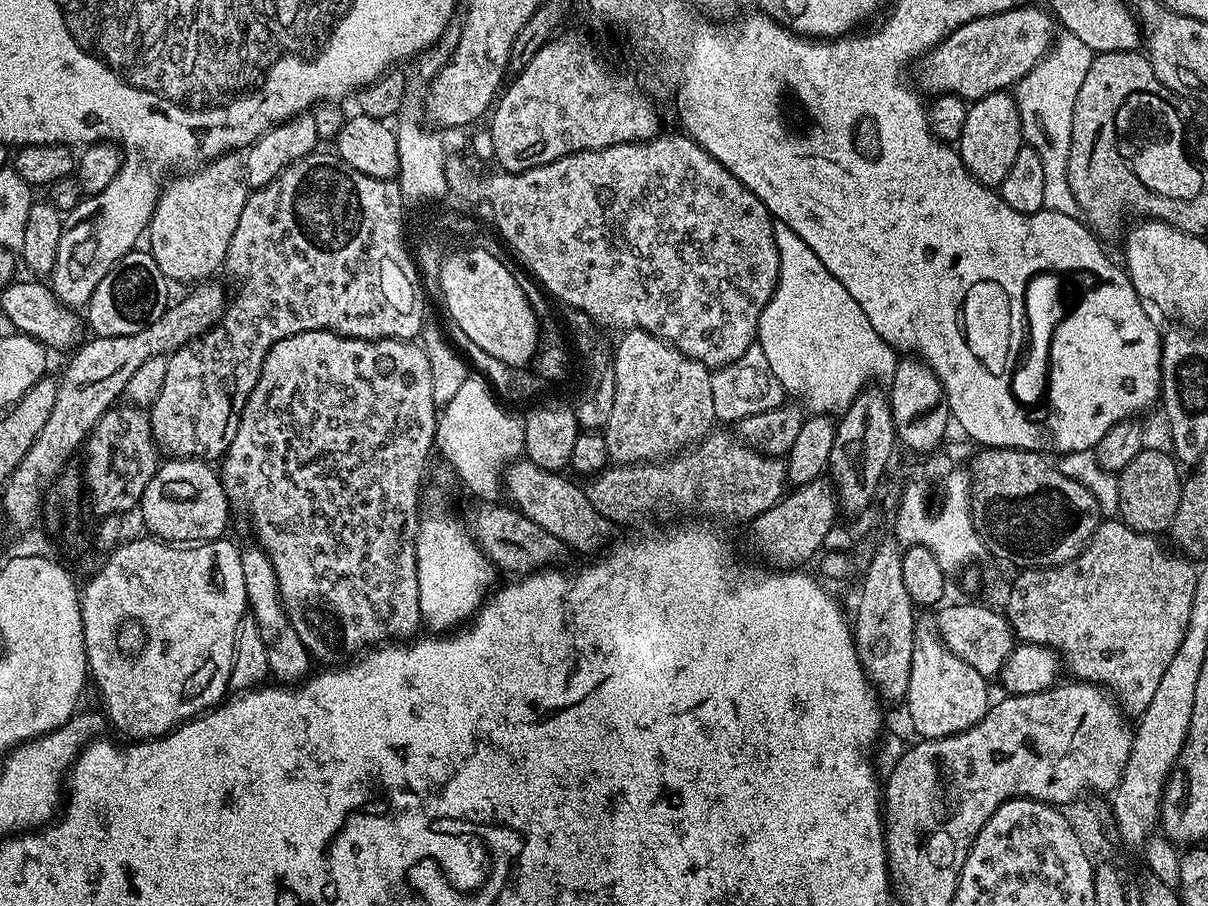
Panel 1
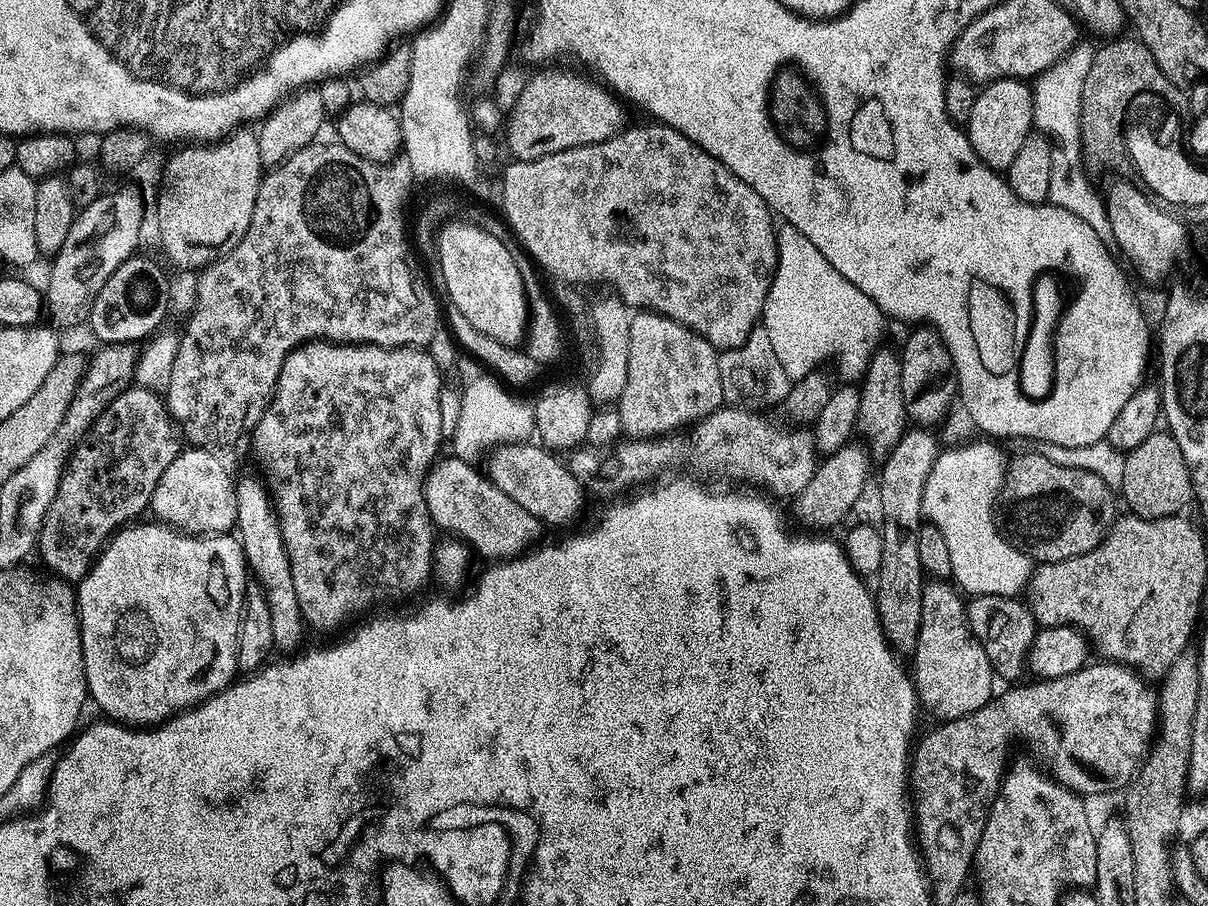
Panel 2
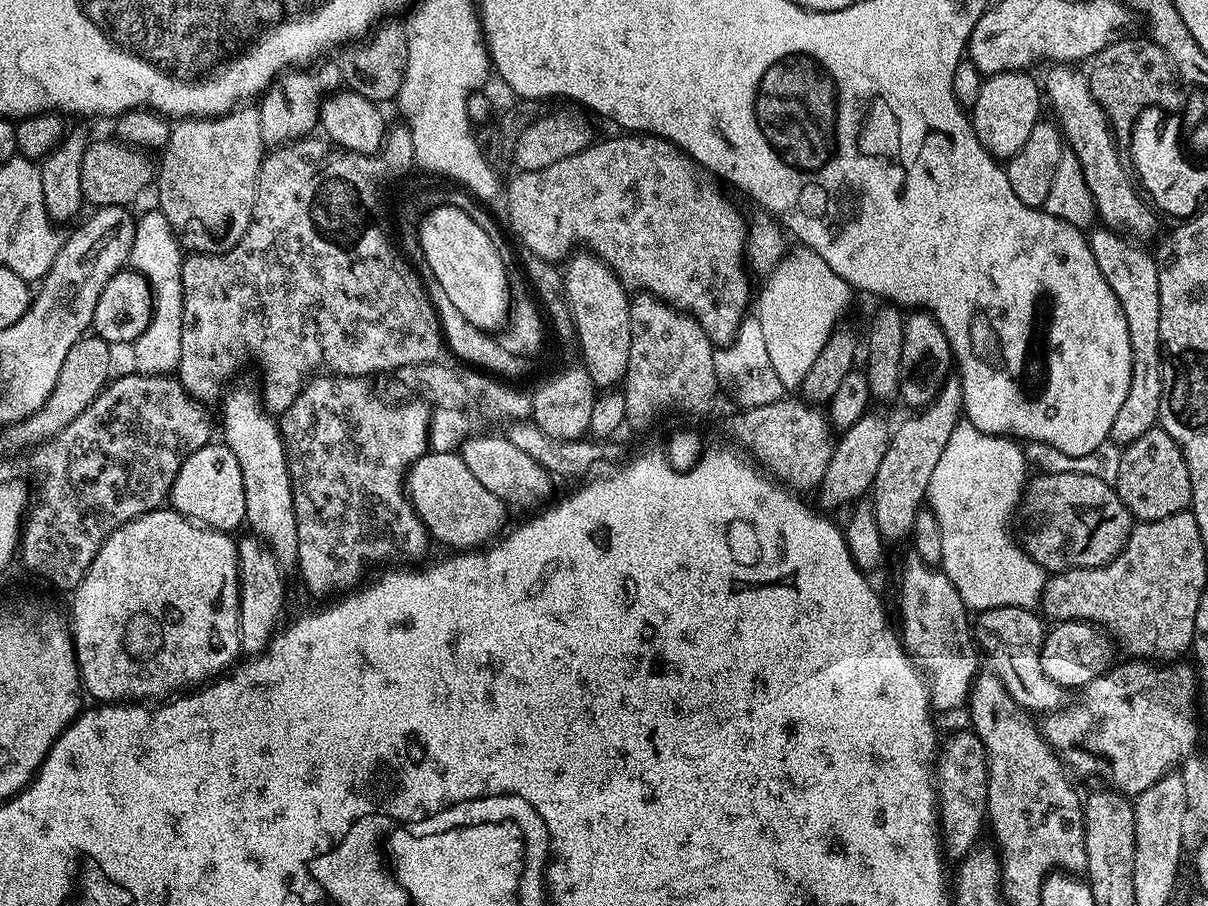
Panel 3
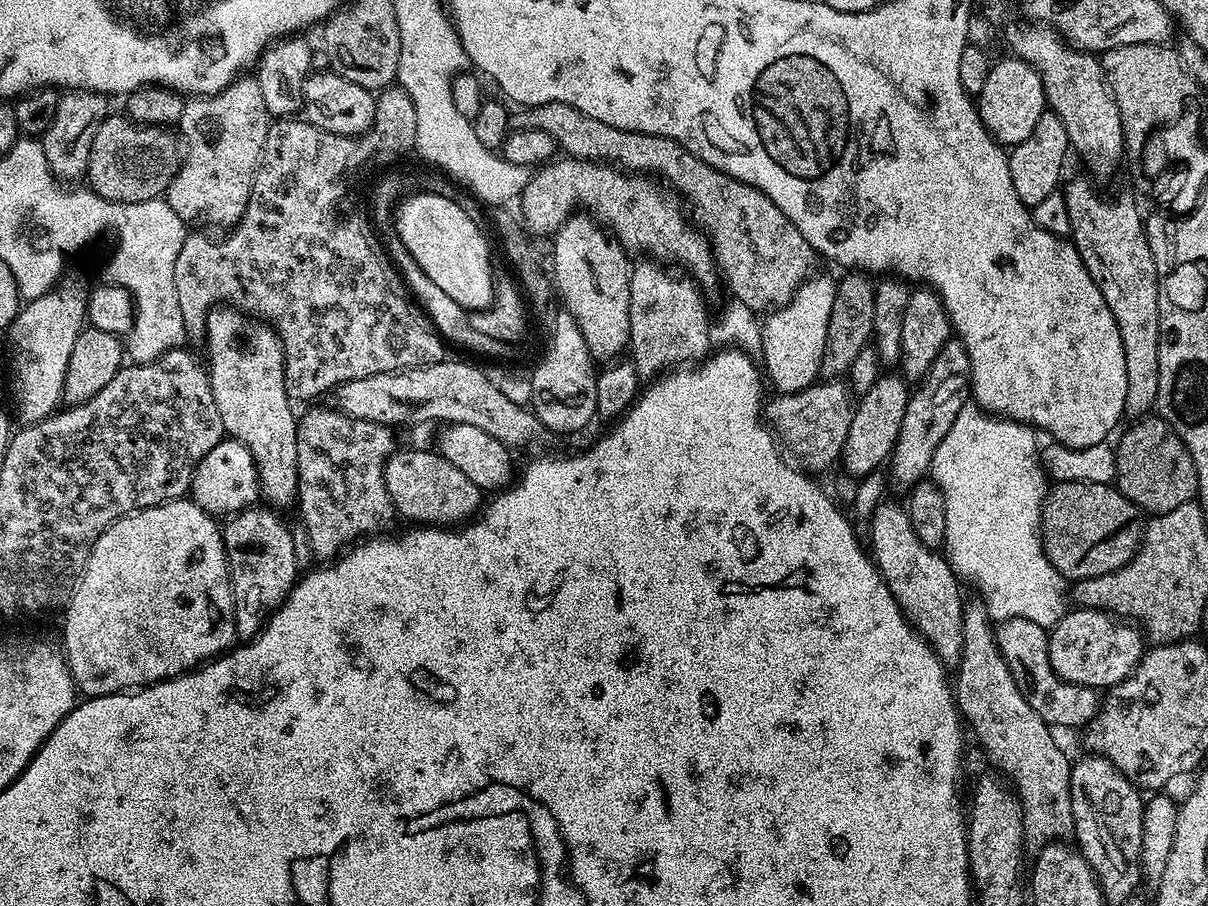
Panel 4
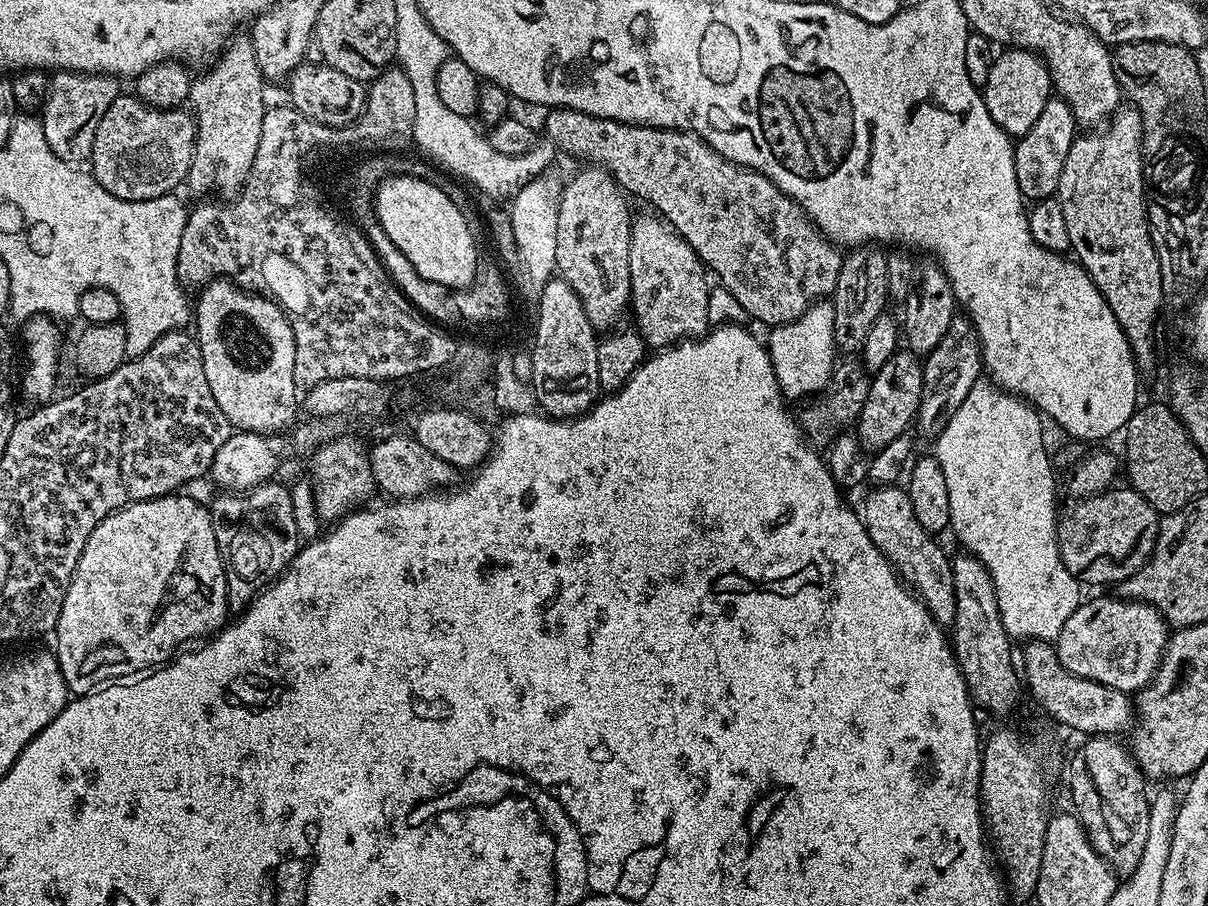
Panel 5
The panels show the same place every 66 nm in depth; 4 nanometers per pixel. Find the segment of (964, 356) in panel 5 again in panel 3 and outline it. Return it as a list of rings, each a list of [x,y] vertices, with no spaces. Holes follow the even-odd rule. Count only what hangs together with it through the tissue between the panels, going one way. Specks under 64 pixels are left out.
[[[949,378],[927,406],[913,411],[908,414],[912,416],[895,425],[892,441],[886,446],[886,455],[882,457],[870,489],[870,499],[883,541],[909,539],[914,518],[926,500],[930,474],[934,474],[934,466],[938,466],[938,458],[942,458],[942,450],[946,450],[950,434],[961,423],[963,410],[964,391],[959,379]]]

